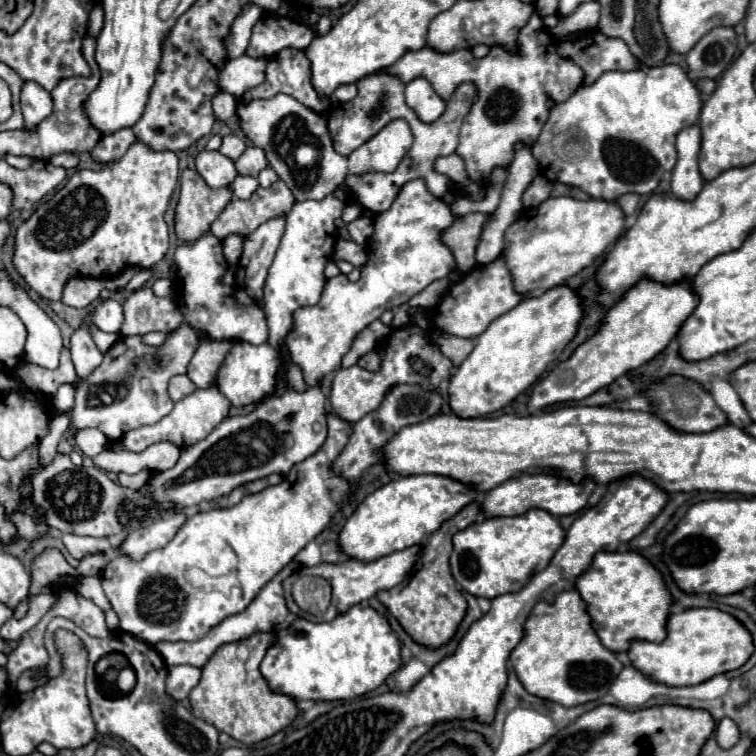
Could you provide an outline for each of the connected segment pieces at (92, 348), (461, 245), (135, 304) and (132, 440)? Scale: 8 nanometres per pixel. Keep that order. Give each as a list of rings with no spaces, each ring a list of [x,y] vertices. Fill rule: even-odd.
[[[94,311],[89,312],[85,316],[83,324],[71,336],[71,360],[73,360],[73,366],[77,372],[75,386],[79,386],[103,362],[103,354],[99,352],[99,348],[93,342],[93,336],[91,336],[93,314]]]
[[[471,212],[467,216],[457,218],[457,222],[449,230],[445,230],[443,242],[453,250],[457,268],[461,272],[469,272],[475,266],[475,248],[481,240],[483,226],[489,218],[489,214]]]
[[[147,286],[131,292],[131,296],[123,304],[123,310],[125,322],[119,330],[121,336],[173,332],[185,322],[175,298],[159,298]]]
[[[217,386],[207,388],[207,390],[195,390],[187,398],[179,400],[175,404],[175,408],[171,410],[171,414],[161,418],[157,424],[141,426],[137,430],[125,432],[121,436],[121,444],[115,444],[113,448],[123,448],[123,450],[131,450],[131,452],[143,452],[147,446],[157,444],[157,442],[171,442],[171,444],[175,444],[179,448],[187,448],[191,444],[197,444],[199,440],[207,438],[213,432],[213,428],[221,420],[225,420],[229,416],[229,408],[231,408],[231,402],[217,390]]]

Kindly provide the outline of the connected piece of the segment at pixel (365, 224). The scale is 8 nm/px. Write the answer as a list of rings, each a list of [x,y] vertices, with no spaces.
[[[359,216],[357,220],[347,224],[347,230],[349,230],[353,242],[365,244],[371,238],[371,232],[373,232],[373,220],[369,216]]]

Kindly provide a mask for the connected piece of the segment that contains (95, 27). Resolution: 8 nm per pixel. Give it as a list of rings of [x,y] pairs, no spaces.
[[[97,2],[95,8],[93,8],[91,14],[89,14],[89,34],[91,34],[91,36],[97,36],[97,34],[101,32],[101,28],[103,28],[103,8],[101,8],[101,4]]]

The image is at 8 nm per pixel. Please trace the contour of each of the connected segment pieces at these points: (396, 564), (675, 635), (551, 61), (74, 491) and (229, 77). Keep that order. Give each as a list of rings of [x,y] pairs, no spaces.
[[[411,546],[411,548],[405,548],[401,552],[393,552],[389,556],[383,556],[379,560],[373,560],[373,562],[361,562],[361,560],[347,560],[347,562],[337,562],[337,564],[321,564],[319,568],[323,568],[323,576],[327,574],[327,580],[333,588],[333,598],[331,598],[331,606],[325,614],[319,614],[319,616],[311,616],[303,610],[297,608],[297,604],[293,602],[291,598],[291,586],[293,582],[297,580],[297,574],[291,574],[285,582],[283,582],[283,590],[285,590],[285,602],[287,602],[287,608],[291,614],[299,616],[299,618],[305,618],[305,620],[311,620],[311,622],[329,622],[333,618],[337,618],[339,614],[345,614],[351,606],[359,604],[359,602],[365,602],[369,600],[373,594],[377,594],[379,590],[389,590],[393,586],[397,586],[399,582],[403,582],[407,578],[407,574],[413,570],[415,566],[415,558],[417,558],[417,552],[419,552],[419,546]]]
[[[689,608],[669,616],[667,638],[661,644],[633,642],[629,658],[645,676],[667,686],[697,686],[717,674],[741,668],[753,654],[751,632],[729,612],[719,608]]]
[[[537,12],[529,18],[527,26],[519,30],[517,46],[515,52],[493,46],[485,58],[475,58],[471,50],[441,54],[425,46],[417,52],[407,52],[387,68],[387,72],[395,72],[403,84],[409,84],[415,76],[427,76],[427,82],[443,100],[449,100],[463,82],[473,82],[477,86],[477,100],[459,132],[457,154],[463,158],[469,178],[481,186],[487,184],[493,166],[509,166],[515,142],[533,144],[537,140],[549,116],[547,98],[567,100],[583,80],[583,70],[557,54],[557,40],[547,32]]]
[[[57,454],[55,460],[45,466],[39,474],[33,476],[31,502],[43,510],[43,520],[49,528],[59,532],[71,532],[79,536],[113,536],[123,530],[117,522],[117,510],[125,498],[135,500],[137,504],[147,502],[135,490],[113,484],[105,470],[97,466],[75,466],[69,460],[69,454]]]
[[[247,54],[235,60],[227,60],[223,72],[219,72],[219,90],[229,92],[235,98],[241,98],[247,90],[263,84],[267,64],[269,64],[269,58],[255,60]]]

